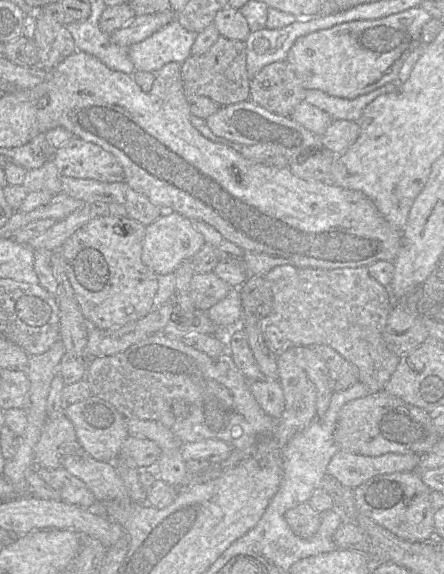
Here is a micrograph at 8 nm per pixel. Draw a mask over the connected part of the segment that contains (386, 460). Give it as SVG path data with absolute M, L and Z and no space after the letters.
M338 451L327 466L327 474L342 485L355 489L369 479L396 472L415 472L421 455L387 453L381 456L364 456Z

